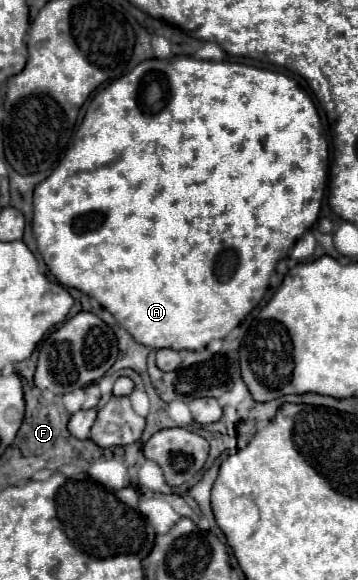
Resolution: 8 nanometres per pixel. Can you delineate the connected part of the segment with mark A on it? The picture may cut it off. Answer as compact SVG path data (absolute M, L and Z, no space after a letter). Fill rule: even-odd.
M193 57L147 59L131 73L97 91L63 161L35 187L33 233L37 249L61 285L95 297L145 347L169 347L175 351L205 349L209 341L223 339L233 331L261 303L277 261L287 257L291 245L313 227L321 209L329 165L329 147L317 109L295 79L277 71L229 61L199 61Z

